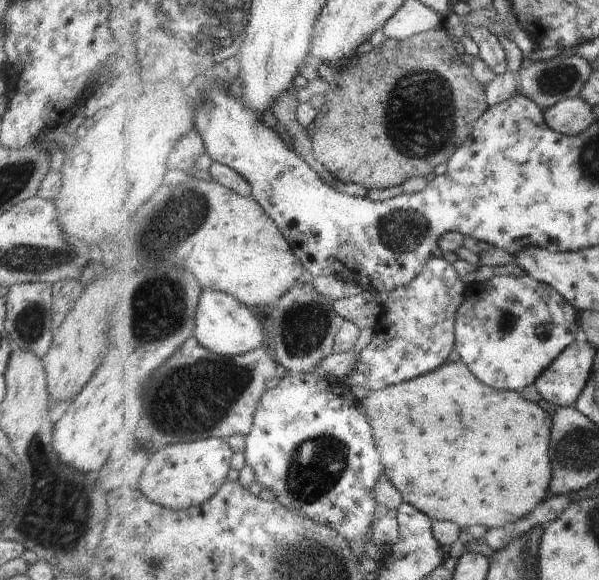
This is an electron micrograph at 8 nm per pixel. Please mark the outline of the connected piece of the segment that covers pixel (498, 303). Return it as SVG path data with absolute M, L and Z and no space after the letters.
M529 275L493 276L490 281L473 282L466 289L465 303L456 321L456 351L471 371L489 387L522 392L525 387L536 385L551 365L577 342L577 333L582 327L581 314L561 293L557 293L555 287L547 287Z

